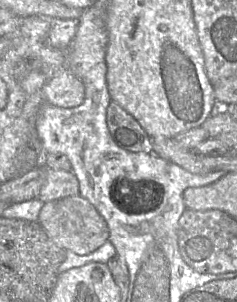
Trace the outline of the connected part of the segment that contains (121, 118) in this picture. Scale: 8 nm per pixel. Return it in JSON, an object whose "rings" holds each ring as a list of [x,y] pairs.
{"rings":[[[113,101],[107,108],[106,123],[119,147],[130,152],[152,153],[151,137],[132,115]]]}

